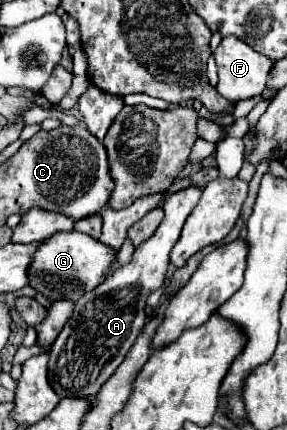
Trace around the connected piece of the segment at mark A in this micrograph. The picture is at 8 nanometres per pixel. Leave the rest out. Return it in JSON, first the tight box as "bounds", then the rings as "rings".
{"bounds":[48,186,202,400],"rings":[[[190,186],[166,198],[164,220],[158,230],[136,246],[132,260],[118,268],[114,276],[104,280],[94,292],[86,292],[76,304],[72,318],[64,324],[60,336],[52,344],[48,356],[48,380],[60,398],[88,398],[92,400],[104,382],[124,362],[128,350],[136,342],[146,324],[146,298],[160,286],[164,286],[168,270],[168,254],[180,238],[182,226],[188,214],[194,210],[202,194],[202,188]]]}

